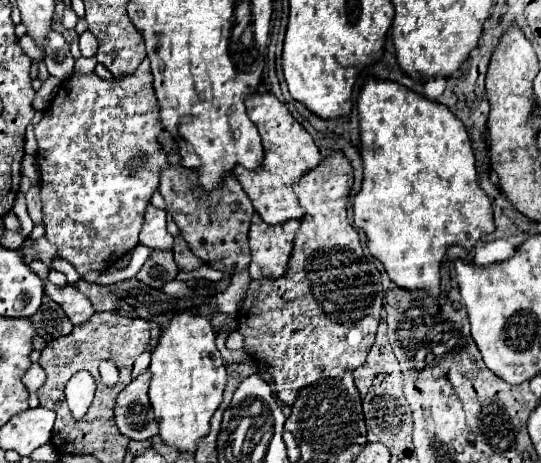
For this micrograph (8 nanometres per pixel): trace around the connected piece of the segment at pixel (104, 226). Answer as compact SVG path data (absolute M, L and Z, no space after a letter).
M144 58L134 74L126 74L122 78L104 80L94 72L72 74L60 84L50 108L44 112L44 118L34 126L38 140L36 160L40 166L44 236L80 276L90 270L104 270L112 266L138 244L144 212L150 206L152 194L158 190L160 172L170 166L168 154L158 142L162 132L164 126L152 86L148 58Z

